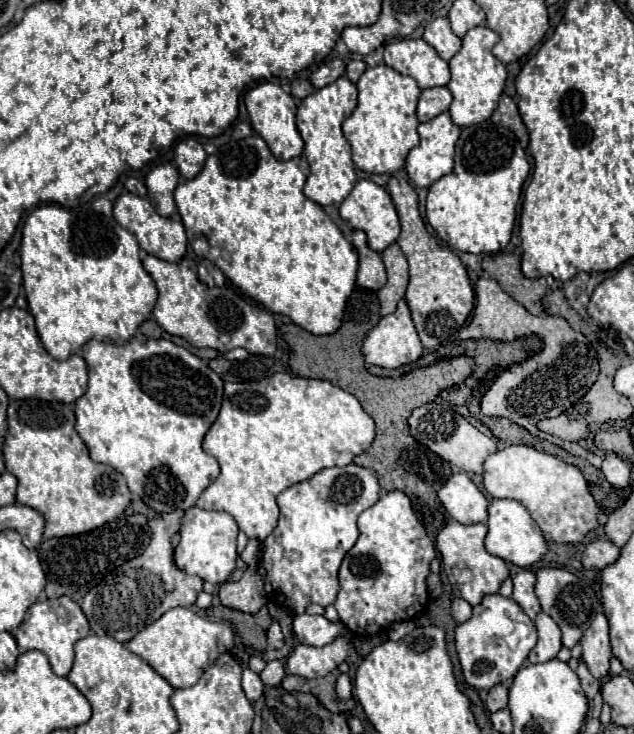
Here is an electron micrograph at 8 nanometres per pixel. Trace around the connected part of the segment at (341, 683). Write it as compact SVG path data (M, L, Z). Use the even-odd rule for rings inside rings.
M341 673L337 677L337 697L339 699L351 699L353 697L353 685L351 685L351 677L347 673Z

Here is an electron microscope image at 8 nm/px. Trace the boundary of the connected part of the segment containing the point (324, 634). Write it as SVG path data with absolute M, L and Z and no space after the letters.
M295 615L293 617L293 633L299 643L323 647L331 643L337 635L345 635L347 629L343 623L331 623L323 615Z

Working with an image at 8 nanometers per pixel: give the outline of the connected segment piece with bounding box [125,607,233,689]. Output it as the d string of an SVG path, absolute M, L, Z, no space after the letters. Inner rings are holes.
M175 607L139 631L129 643L125 643L125 647L147 661L175 689L185 689L195 685L221 653L233 649L233 629L227 623L211 623L191 609Z

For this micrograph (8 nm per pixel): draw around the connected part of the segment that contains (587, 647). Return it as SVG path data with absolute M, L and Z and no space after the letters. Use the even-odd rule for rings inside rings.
M597 613L589 629L581 637L581 647L583 647L583 663L589 667L593 677L601 679L609 671L609 657L611 657L611 647L609 647L609 627L607 619L603 613Z

